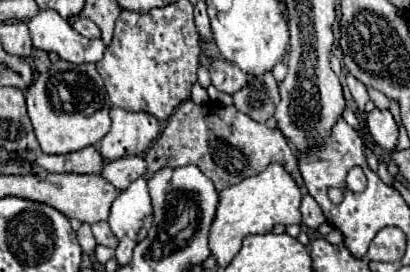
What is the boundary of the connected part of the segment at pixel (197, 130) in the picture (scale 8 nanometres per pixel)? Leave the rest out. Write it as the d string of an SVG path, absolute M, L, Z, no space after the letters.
M186 100L178 106L178 110L170 116L170 122L166 122L160 138L146 152L150 174L162 166L194 164L214 182L218 192L238 184L248 176L260 174L270 162L282 164L290 174L294 174L294 166L298 166L290 144L278 128L258 124L246 114L238 112L234 106L206 108L206 104L192 104L192 100Z

